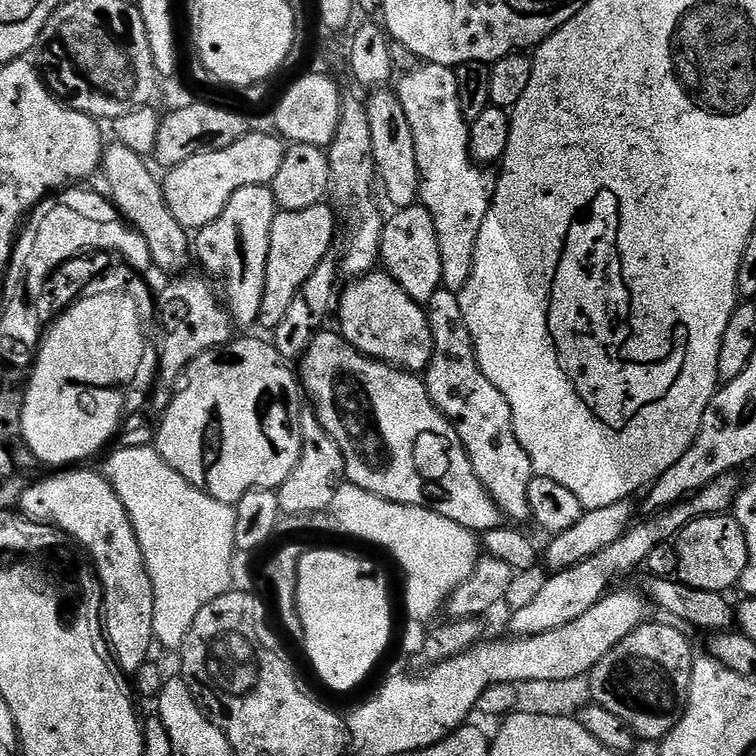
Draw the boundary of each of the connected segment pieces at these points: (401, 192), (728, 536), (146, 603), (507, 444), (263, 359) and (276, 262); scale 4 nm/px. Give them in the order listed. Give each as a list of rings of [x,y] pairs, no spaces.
[[[376,90],[369,96],[372,97],[367,97],[366,107],[370,118],[370,142],[372,157],[376,159],[379,187],[384,187],[384,192],[388,195],[393,209],[409,208],[417,203],[420,194],[418,158],[414,150],[414,130],[410,130],[406,110],[402,110],[402,102],[396,97],[395,91]]]
[[[728,514],[703,516],[680,532],[674,547],[678,554],[678,579],[698,590],[727,593],[739,585],[748,561],[744,529]]]
[[[60,470],[57,471],[60,472],[57,476],[48,476],[45,480],[44,477],[37,479],[36,483],[31,484],[22,494],[18,508],[25,517],[55,526],[73,541],[81,540],[85,544],[83,547],[94,565],[94,572],[102,589],[102,627],[110,645],[111,655],[121,673],[135,674],[140,667],[149,663],[148,651],[154,648],[154,590],[150,574],[146,570],[146,562],[142,558],[142,550],[134,534],[134,526],[108,479],[99,471],[76,471],[80,470]]]
[[[442,286],[436,291],[434,298],[428,300],[426,311],[428,325],[434,338],[432,360],[428,363],[422,376],[424,385],[428,387],[428,397],[435,402],[436,409],[454,426],[454,430],[474,466],[474,474],[494,498],[500,511],[512,522],[518,522],[514,520],[531,521],[532,511],[528,505],[528,495],[530,494],[530,482],[534,475],[534,466],[530,462],[528,452],[522,450],[522,446],[514,434],[512,411],[506,398],[502,398],[502,394],[496,389],[494,382],[490,382],[490,378],[486,378],[486,374],[482,374],[482,370],[478,366],[476,351],[472,345],[472,335],[466,326],[466,318],[462,318],[459,295]]]
[[[233,338],[228,343],[221,344],[218,348],[211,348],[208,352],[198,354],[198,358],[194,358],[184,368],[184,373],[180,375],[180,380],[176,383],[176,387],[167,401],[167,404],[169,403],[168,409],[165,410],[164,417],[160,420],[160,429],[154,432],[156,451],[162,454],[162,458],[168,465],[174,470],[178,470],[178,474],[182,474],[182,478],[186,478],[195,488],[201,488],[201,490],[223,504],[235,506],[246,493],[253,492],[255,488],[279,489],[280,485],[286,482],[286,478],[290,478],[294,466],[298,466],[298,458],[302,454],[302,430],[300,429],[302,385],[297,373],[293,369],[291,372],[288,368],[291,368],[289,361],[281,356],[275,343],[268,341],[267,344],[264,340],[239,340],[239,338]]]
[[[322,203],[309,206],[306,210],[277,211],[270,230],[270,254],[266,262],[266,290],[262,294],[262,310],[259,318],[259,323],[265,324],[268,330],[276,329],[278,322],[282,322],[290,302],[294,302],[294,294],[298,294],[300,287],[306,282],[306,278],[310,278],[310,274],[314,274],[318,262],[322,262],[322,258],[326,258],[333,251],[332,239],[336,236],[338,216],[335,216],[328,207],[327,203]]]

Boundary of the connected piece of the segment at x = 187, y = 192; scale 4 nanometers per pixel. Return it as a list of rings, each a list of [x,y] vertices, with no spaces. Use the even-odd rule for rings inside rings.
[[[249,131],[248,135],[238,138],[234,146],[194,154],[186,158],[186,162],[167,169],[165,176],[168,177],[163,177],[162,183],[170,214],[174,214],[184,228],[199,230],[214,222],[214,218],[226,210],[230,198],[234,198],[242,186],[271,185],[274,174],[278,174],[282,167],[286,144],[279,135],[269,132]]]

